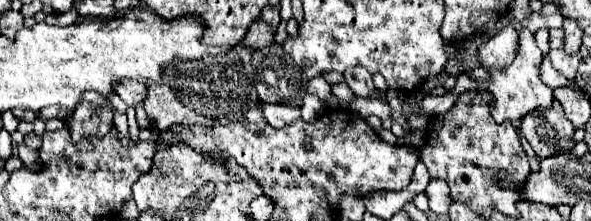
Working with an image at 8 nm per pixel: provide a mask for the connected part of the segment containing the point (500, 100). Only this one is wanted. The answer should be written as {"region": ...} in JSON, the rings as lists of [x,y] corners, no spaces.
{"region":[[[523,28],[519,32],[519,52],[517,52],[517,58],[513,60],[511,66],[507,66],[503,70],[491,70],[491,80],[487,80],[487,82],[477,82],[477,80],[471,80],[469,76],[463,74],[463,76],[459,76],[455,88],[449,94],[445,94],[445,96],[427,96],[421,102],[419,108],[425,114],[443,114],[443,112],[447,112],[453,106],[457,94],[467,92],[467,90],[471,90],[471,92],[487,90],[487,92],[491,92],[495,96],[495,106],[493,106],[495,122],[511,120],[515,124],[527,112],[531,112],[531,110],[535,110],[539,106],[551,106],[553,104],[553,90],[539,78],[541,76],[541,72],[539,72],[541,70],[541,62],[543,62],[543,52],[539,50],[539,46],[535,42],[535,36],[527,28]]]}

